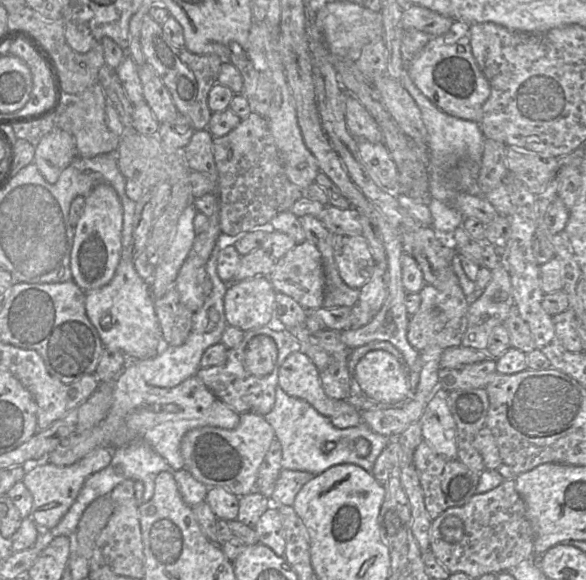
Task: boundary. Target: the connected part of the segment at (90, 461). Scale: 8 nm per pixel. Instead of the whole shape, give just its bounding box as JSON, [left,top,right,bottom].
[22,448,113,529]

